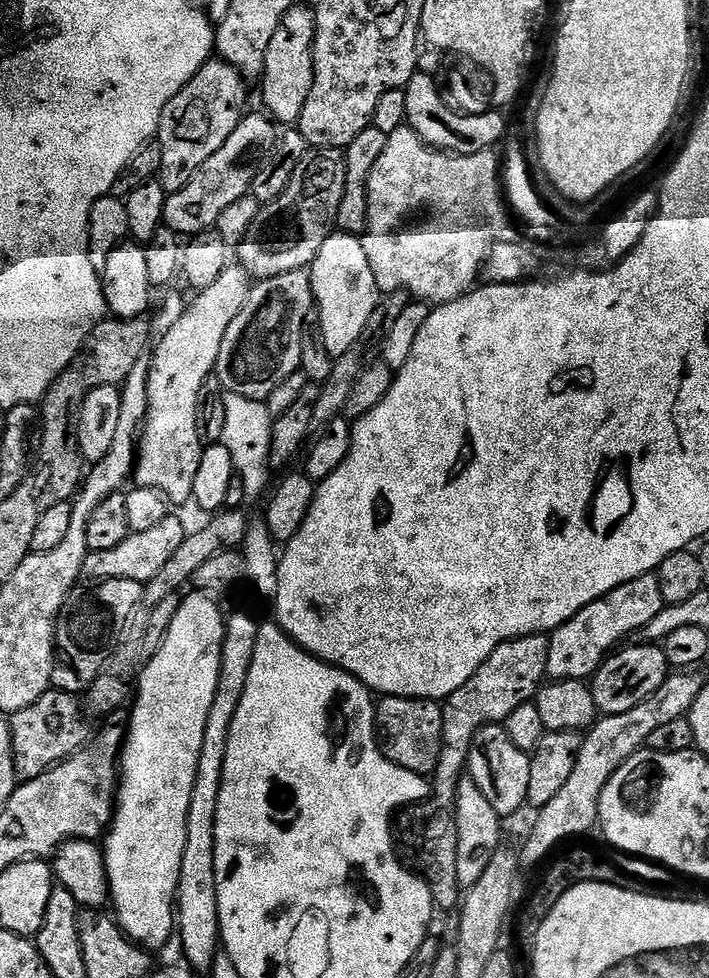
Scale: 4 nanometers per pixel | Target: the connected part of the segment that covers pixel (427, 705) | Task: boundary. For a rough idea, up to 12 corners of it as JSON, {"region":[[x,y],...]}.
{"region":[[385,696],[376,738],[390,762],[431,777],[444,749],[435,700]]}

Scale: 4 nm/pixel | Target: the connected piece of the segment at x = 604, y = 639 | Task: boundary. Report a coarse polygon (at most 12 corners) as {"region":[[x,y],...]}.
{"region":[[655,574],[590,602],[548,636],[552,680],[596,675],[664,608]]}

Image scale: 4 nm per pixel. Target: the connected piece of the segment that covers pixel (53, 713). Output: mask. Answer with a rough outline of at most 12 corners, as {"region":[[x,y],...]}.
{"region":[[50,690],[11,713],[17,781],[90,739],[81,701]]}

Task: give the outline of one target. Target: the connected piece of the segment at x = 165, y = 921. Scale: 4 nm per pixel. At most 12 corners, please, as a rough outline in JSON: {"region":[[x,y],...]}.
{"region":[[189,591],[141,667],[116,815],[114,919],[173,939],[225,613]]}

